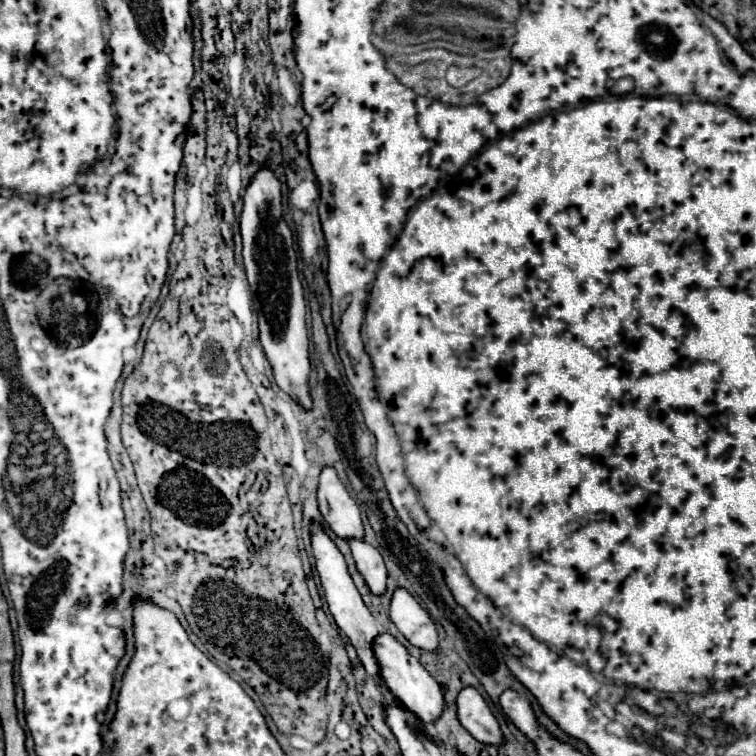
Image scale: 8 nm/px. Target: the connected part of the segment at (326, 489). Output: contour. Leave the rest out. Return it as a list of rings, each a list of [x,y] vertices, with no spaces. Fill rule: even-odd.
[[[325,466],[321,470],[319,490],[317,490],[319,510],[329,528],[341,538],[363,538],[361,510],[357,502],[349,496],[347,488],[339,480],[335,468]]]

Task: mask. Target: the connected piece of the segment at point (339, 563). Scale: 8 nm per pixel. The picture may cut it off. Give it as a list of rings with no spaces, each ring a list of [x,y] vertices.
[[[311,522],[311,546],[313,546],[313,556],[315,556],[315,566],[317,566],[317,572],[321,576],[321,586],[325,590],[325,600],[327,600],[327,606],[329,606],[329,612],[333,614],[337,626],[347,634],[347,638],[351,640],[351,644],[355,646],[357,650],[357,656],[359,660],[363,662],[365,670],[369,674],[373,674],[375,678],[379,678],[379,670],[375,666],[375,656],[371,654],[371,642],[375,638],[375,634],[381,634],[383,628],[379,628],[377,620],[373,618],[373,614],[369,612],[369,608],[365,606],[357,586],[353,584],[353,578],[347,570],[347,562],[341,554],[341,550],[337,548],[337,544],[327,536],[325,528],[319,524],[319,522]]]

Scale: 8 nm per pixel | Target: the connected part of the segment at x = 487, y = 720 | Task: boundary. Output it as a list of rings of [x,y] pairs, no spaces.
[[[465,686],[457,696],[457,714],[463,728],[479,742],[503,742],[499,724],[491,714],[485,698],[471,686]]]

